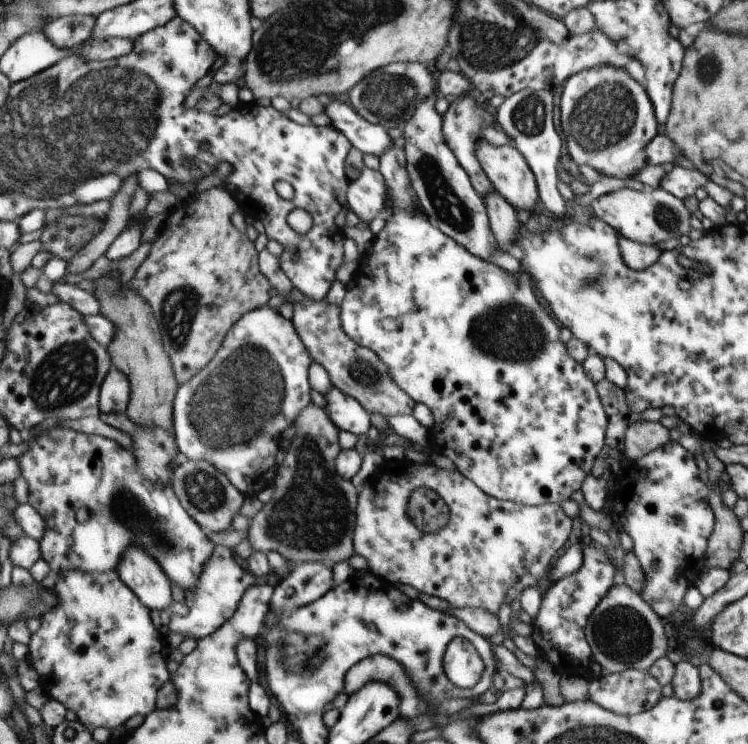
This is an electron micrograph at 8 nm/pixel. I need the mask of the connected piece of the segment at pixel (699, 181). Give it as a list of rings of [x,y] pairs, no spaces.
[[[674,165],[671,171],[659,180],[659,188],[683,201],[692,196],[697,188],[705,186],[707,179],[696,169],[685,169]]]

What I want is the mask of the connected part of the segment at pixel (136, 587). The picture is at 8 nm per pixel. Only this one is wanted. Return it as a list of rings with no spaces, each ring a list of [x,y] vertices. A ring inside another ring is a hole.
[[[133,546],[129,554],[125,554],[118,572],[149,610],[163,611],[171,602],[169,580],[165,578],[164,568],[143,548]]]

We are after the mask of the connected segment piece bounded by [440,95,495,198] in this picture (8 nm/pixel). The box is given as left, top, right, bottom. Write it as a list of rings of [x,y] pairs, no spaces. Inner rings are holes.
[[[469,95],[450,99],[448,110],[441,115],[440,118],[443,142],[445,142],[447,148],[451,150],[459,166],[461,166],[463,171],[467,174],[473,190],[483,198],[483,196],[485,196],[489,190],[493,190],[493,188],[483,170],[481,170],[479,164],[477,164],[477,160],[475,160],[475,150],[473,150],[473,148],[475,148],[477,138],[480,138],[479,134],[483,134],[484,127],[495,126],[495,118],[491,116],[489,112],[485,112]]]

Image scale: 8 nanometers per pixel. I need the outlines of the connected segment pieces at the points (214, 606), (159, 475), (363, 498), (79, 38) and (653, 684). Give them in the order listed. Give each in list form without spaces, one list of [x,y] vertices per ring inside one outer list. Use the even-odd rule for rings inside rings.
[[[217,545],[208,562],[203,566],[200,574],[200,582],[193,590],[187,590],[184,603],[187,605],[187,614],[179,616],[171,614],[168,630],[180,634],[183,638],[199,640],[216,632],[232,615],[236,613],[236,606],[240,599],[253,585],[269,585],[274,587],[278,584],[277,576],[273,572],[261,577],[245,572],[235,563],[233,550],[225,546]]]
[[[100,413],[99,418],[114,428],[127,433],[133,441],[131,452],[137,456],[141,472],[149,478],[149,482],[161,482],[163,486],[171,483],[171,460],[178,453],[172,434],[163,428],[137,426],[126,413]]]
[[[404,457],[401,460],[385,460],[371,472],[371,478],[365,482],[361,492],[359,494],[358,500],[356,502],[356,524],[355,524],[355,554],[363,557],[365,562],[367,562],[367,568],[372,573],[375,574],[377,578],[384,579],[387,583],[392,584],[402,584],[403,586],[411,586],[415,588],[419,593],[425,594],[426,596],[433,596],[441,598],[443,602],[447,602],[449,606],[453,608],[483,608],[487,610],[489,614],[496,615],[499,606],[502,604],[510,604],[514,600],[520,600],[521,592],[529,586],[533,586],[539,578],[545,576],[545,572],[549,570],[553,558],[557,556],[559,548],[563,548],[567,536],[571,532],[571,520],[565,516],[563,510],[560,508],[560,504],[549,503],[541,505],[519,505],[512,501],[503,501],[494,498],[492,495],[484,494],[475,483],[470,482],[463,475],[459,474],[455,470],[445,470],[437,468],[431,462],[415,464],[406,460]],[[419,488],[427,488],[432,492],[435,492],[443,504],[447,506],[447,524],[437,530],[437,532],[425,532],[421,528],[417,528],[411,518],[409,518],[409,510],[407,510],[407,504],[409,502],[409,496],[413,491]]]
[[[69,15],[59,17],[45,26],[43,32],[55,46],[73,50],[81,48],[93,36],[93,16]]]
[[[629,668],[622,672],[595,676],[587,686],[588,700],[595,702],[605,711],[612,711],[617,715],[633,715],[653,709],[660,701],[661,686],[659,682],[646,671]]]

